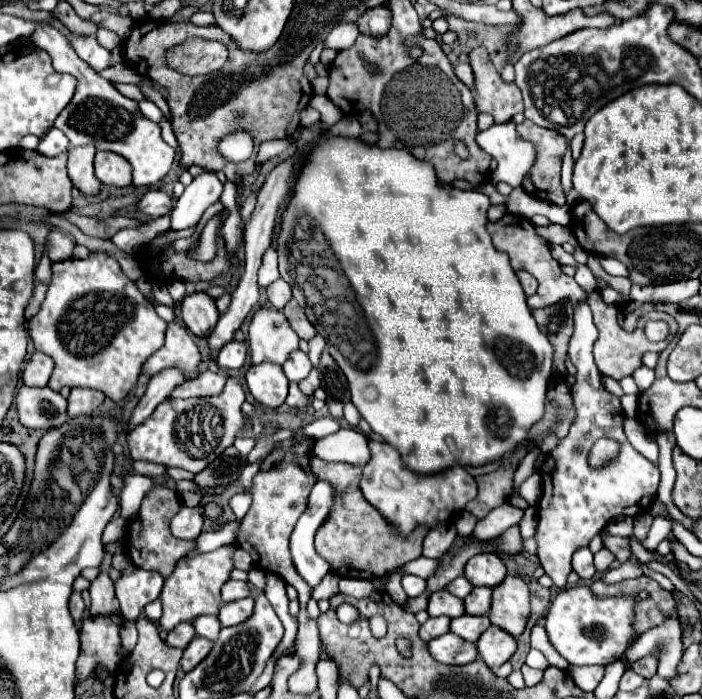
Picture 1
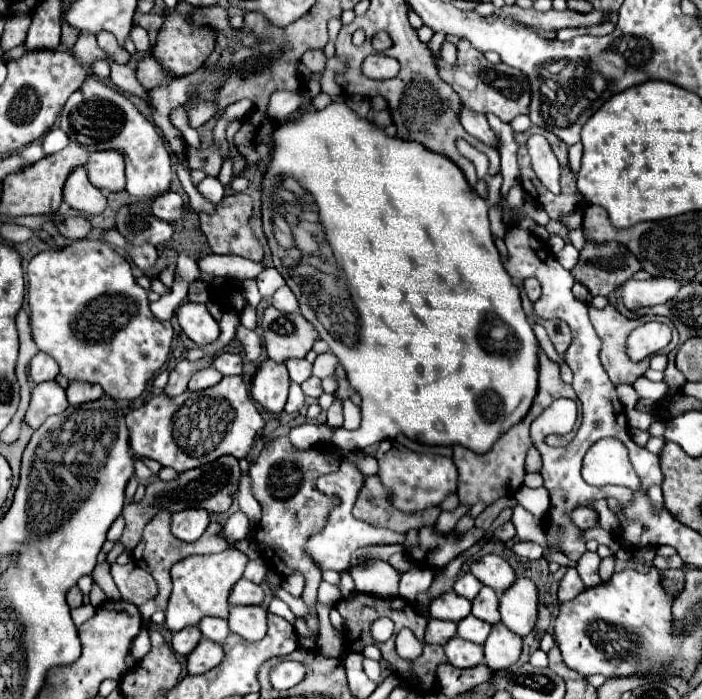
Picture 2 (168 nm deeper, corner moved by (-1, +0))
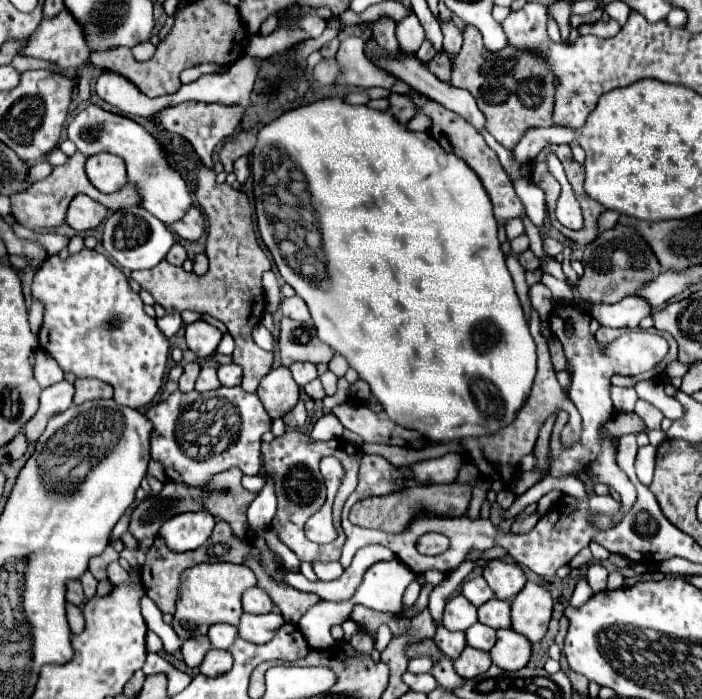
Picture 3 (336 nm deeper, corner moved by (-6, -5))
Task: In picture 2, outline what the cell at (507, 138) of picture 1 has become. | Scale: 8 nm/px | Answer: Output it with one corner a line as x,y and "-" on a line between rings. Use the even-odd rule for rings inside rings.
463,106
461,108
461,124
473,138
483,140
483,144
487,144
491,148
499,148
499,136
487,124
485,114
475,114

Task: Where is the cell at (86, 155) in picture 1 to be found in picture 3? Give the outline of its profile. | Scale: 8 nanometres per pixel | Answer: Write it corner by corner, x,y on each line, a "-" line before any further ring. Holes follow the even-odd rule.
76,195
68,207
66,223
76,231
88,231
98,227
106,219
108,211
98,201
90,199
88,195

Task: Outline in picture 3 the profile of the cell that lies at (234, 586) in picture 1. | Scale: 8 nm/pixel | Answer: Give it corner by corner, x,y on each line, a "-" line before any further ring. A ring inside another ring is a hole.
252,587
244,593
242,605
246,613
270,613
272,611
272,599
268,597
268,593
264,593
258,587

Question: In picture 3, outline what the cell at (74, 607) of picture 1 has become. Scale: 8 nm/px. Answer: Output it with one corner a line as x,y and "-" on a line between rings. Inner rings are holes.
68,581
66,583
66,601
74,603
74,605
82,605
84,603
84,593
82,593
82,585
80,581

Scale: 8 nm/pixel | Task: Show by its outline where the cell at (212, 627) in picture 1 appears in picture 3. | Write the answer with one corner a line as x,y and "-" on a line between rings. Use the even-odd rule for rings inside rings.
220,623
220,625
212,625
210,627
208,637
210,637
214,649
228,649
234,643
234,639
238,637
238,631
236,631
234,625

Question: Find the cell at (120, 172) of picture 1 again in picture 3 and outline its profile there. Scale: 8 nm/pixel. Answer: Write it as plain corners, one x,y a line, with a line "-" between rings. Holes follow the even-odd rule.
98,153
98,155
88,157
86,175
90,183
102,193
118,191
128,181
124,161
118,155
110,155
110,153

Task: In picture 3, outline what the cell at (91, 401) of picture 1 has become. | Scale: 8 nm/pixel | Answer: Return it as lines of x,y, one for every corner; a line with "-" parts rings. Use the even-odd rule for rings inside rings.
76,379
76,395
74,403
80,405
90,399
110,399
112,397
112,387
98,381
98,379

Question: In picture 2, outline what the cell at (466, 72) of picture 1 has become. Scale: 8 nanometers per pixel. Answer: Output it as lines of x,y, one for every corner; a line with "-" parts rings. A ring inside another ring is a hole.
443,42
443,46
441,46
441,60
443,60
445,64
449,64
449,66
457,64
457,52
455,52
455,44
451,44
451,42

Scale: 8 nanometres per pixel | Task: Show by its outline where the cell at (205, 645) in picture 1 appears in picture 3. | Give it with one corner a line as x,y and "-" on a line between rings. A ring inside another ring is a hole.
210,649
210,653
206,653
206,657
200,665
200,673
206,675
206,677
218,677
218,675
230,671
230,667
232,667
230,651

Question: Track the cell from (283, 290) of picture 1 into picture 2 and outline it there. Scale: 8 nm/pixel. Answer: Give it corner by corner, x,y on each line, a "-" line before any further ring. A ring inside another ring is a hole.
281,286
275,294
273,294
273,306
281,312
295,312
299,306
297,306
297,298
295,294
287,288
287,286

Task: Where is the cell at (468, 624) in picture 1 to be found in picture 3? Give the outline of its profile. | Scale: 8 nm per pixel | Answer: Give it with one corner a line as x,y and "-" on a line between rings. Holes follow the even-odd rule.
474,623
468,631
466,631
466,641
470,647
480,649
480,651
490,651
496,643
496,631
490,629
488,625
482,623

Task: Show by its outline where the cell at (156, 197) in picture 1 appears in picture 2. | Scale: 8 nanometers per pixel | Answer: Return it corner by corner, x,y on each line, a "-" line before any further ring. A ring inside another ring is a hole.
165,192
159,198
153,200
151,204
153,216
165,220
165,222
177,222
183,220
185,210
183,210
183,198
177,192

